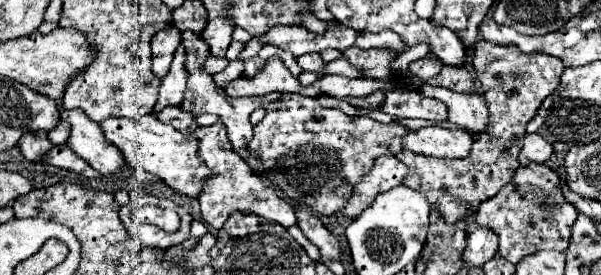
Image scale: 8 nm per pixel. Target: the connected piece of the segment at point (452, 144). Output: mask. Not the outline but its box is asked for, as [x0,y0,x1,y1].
[402,126,472,158]

